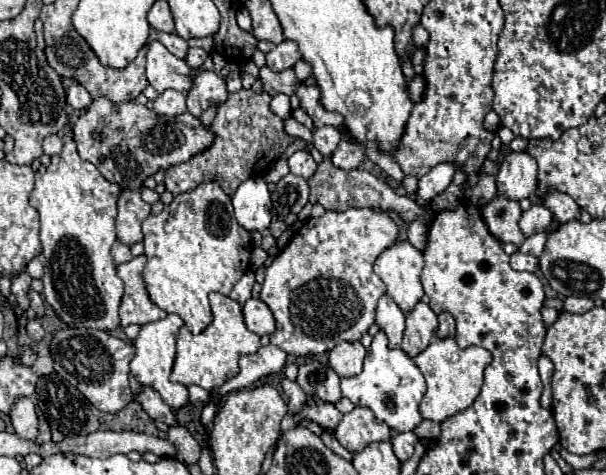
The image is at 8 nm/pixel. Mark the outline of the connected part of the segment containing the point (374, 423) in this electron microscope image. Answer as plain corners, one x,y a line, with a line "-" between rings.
354,408
344,414
334,436
352,454
362,452
372,442
388,442
392,438
390,426
376,420
370,408

